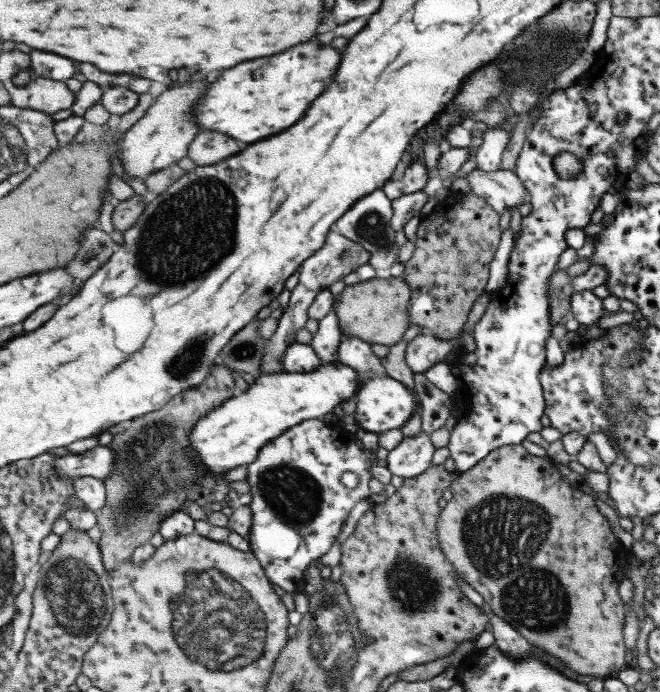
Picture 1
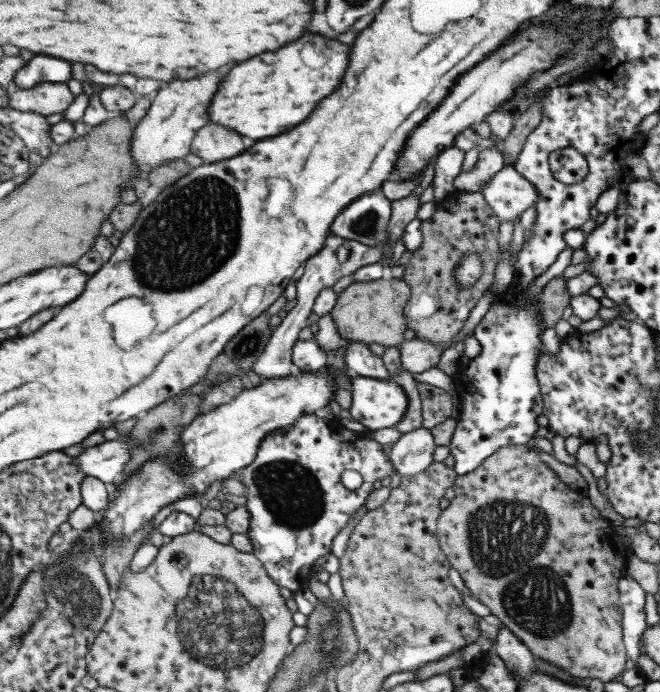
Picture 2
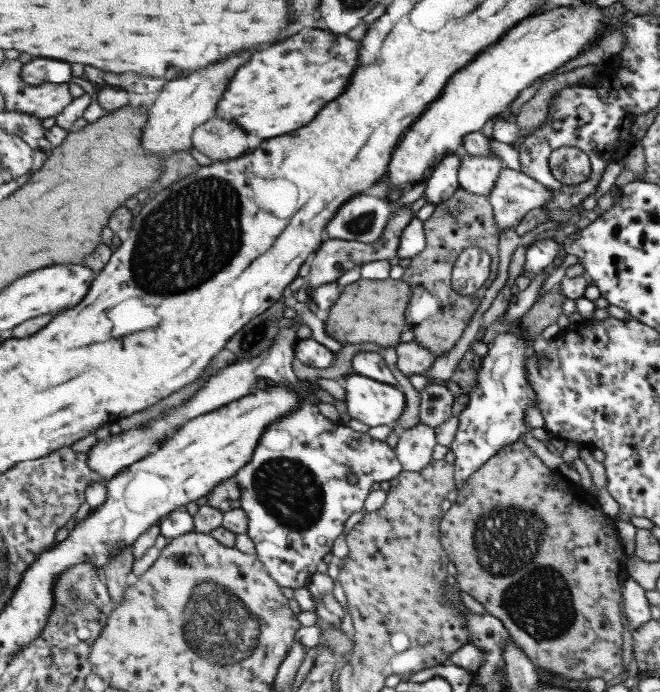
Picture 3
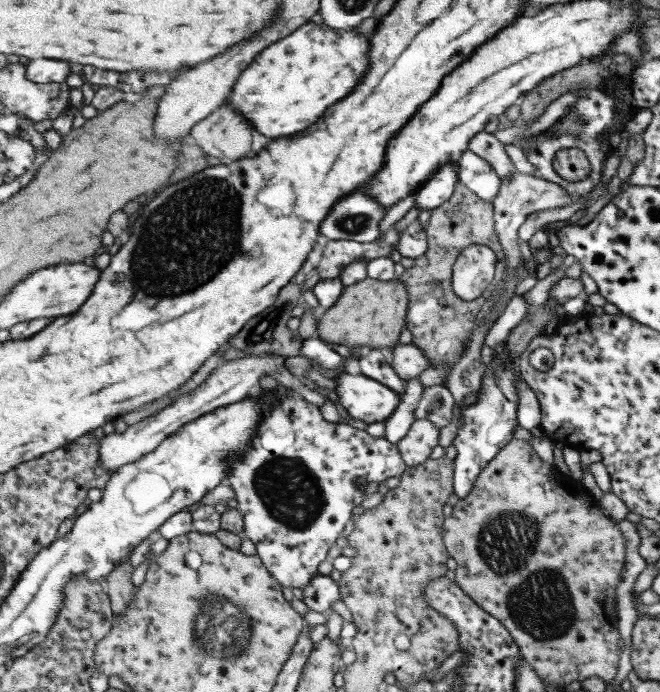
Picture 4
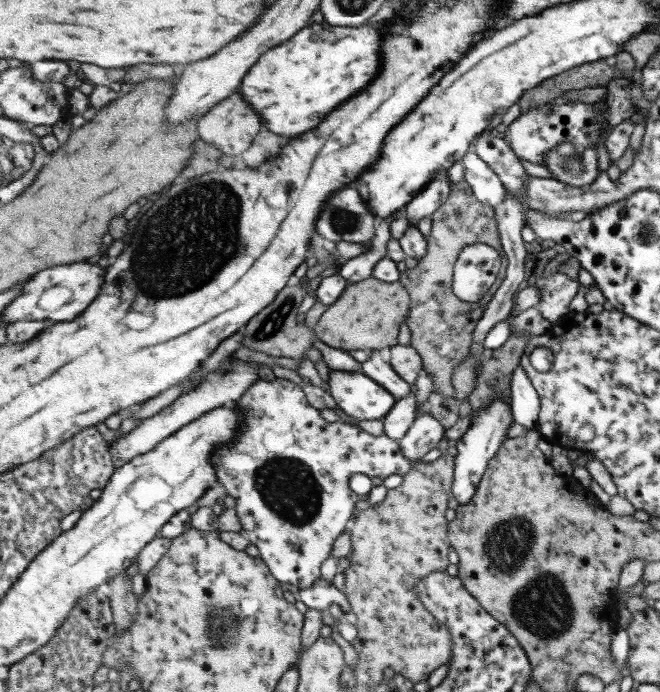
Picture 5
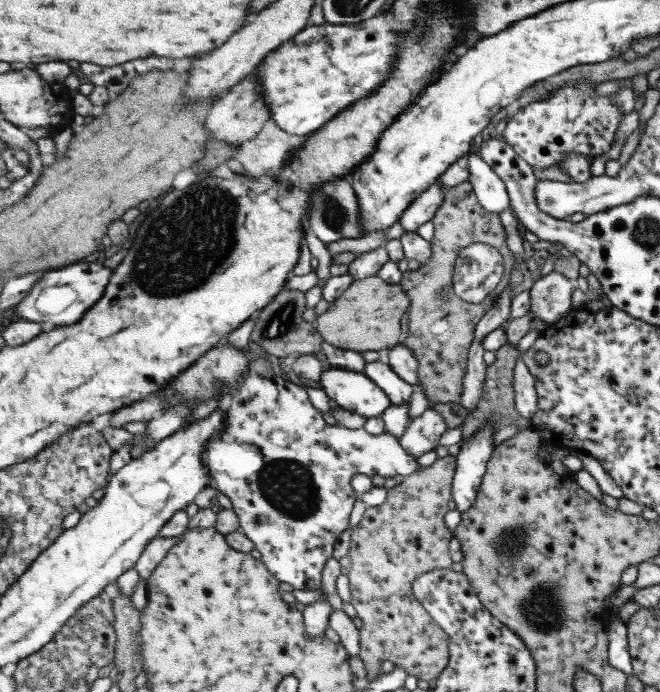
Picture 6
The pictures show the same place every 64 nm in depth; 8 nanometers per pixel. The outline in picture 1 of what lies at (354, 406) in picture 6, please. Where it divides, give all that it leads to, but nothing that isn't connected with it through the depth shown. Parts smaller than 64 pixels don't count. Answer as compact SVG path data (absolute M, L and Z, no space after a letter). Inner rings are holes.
M380 376L367 377L363 379L363 384L359 387L359 392L357 394L359 403L357 403L357 411L355 411L354 416L360 428L368 430L369 432L381 434L391 429L401 429L401 426L413 416L416 404L419 403L421 406L421 402L417 402L416 399L419 399L417 392L414 393L413 390L409 389L405 384L401 384L401 382L394 380L393 378Z

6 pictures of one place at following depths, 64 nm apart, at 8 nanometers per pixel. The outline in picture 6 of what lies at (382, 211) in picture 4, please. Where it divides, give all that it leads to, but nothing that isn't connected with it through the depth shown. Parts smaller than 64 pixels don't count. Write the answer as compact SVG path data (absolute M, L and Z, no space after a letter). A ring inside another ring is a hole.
M337 177L335 181L325 181L315 189L309 224L315 236L322 242L338 242L343 238L363 238L362 220L359 198L349 177Z

